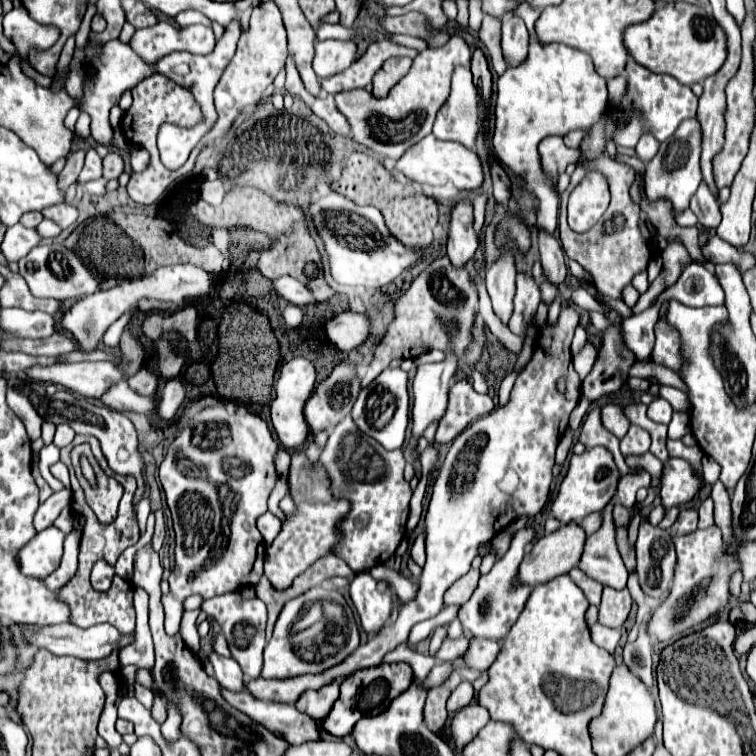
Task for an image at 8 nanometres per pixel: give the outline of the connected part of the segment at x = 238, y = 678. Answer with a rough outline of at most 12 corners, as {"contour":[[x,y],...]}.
{"contour":[[209,655],[215,677],[229,691],[245,691],[235,659]]}

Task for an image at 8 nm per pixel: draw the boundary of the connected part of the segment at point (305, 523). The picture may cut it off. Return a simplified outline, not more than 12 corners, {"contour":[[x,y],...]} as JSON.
{"contour":[[291,455],[297,513],[267,547],[263,575],[277,591],[331,551],[349,501],[325,471]]}

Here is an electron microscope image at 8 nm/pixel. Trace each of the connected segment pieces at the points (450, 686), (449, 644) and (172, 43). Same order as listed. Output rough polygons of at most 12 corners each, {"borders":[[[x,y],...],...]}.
{"borders":[[[457,673],[427,693],[423,719],[439,733],[447,721],[445,703],[457,687]],[[445,637],[435,659],[453,659],[465,651],[467,637]],[[167,21],[135,31],[129,45],[154,64],[172,51],[207,55],[206,26],[177,29]]]}

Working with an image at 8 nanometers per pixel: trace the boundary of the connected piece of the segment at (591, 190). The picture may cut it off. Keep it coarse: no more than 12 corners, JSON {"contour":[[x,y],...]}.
{"contour":[[591,169],[569,197],[569,227],[591,229],[609,207],[603,175]]}

